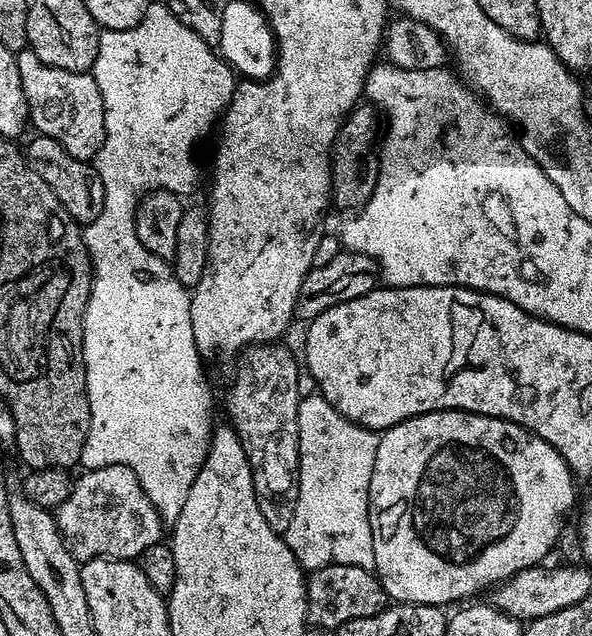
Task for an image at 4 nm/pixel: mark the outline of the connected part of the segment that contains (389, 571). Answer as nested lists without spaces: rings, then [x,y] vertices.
[[[446,410],[443,412],[428,412],[422,416],[413,416],[409,420],[404,420],[395,426],[385,429],[384,432],[380,433],[380,438],[379,450],[376,451],[375,456],[375,470],[371,474],[371,486],[369,487],[369,521],[373,531],[373,545],[375,546],[375,575],[381,581],[381,585],[385,587],[385,595],[390,601],[398,604],[436,604],[438,606],[446,606],[445,604],[451,603],[452,600],[461,600],[464,596],[471,595],[476,588],[487,587],[486,589],[488,589],[502,580],[509,579],[517,572],[522,572],[525,568],[540,565],[542,563],[541,559],[556,546],[557,539],[561,536],[561,523],[564,522],[565,515],[573,508],[573,480],[575,481],[575,476],[574,473],[569,471],[564,458],[542,436],[536,436],[529,429],[520,428],[518,424],[512,424],[509,420],[500,420],[497,416],[484,416],[478,412]]]

